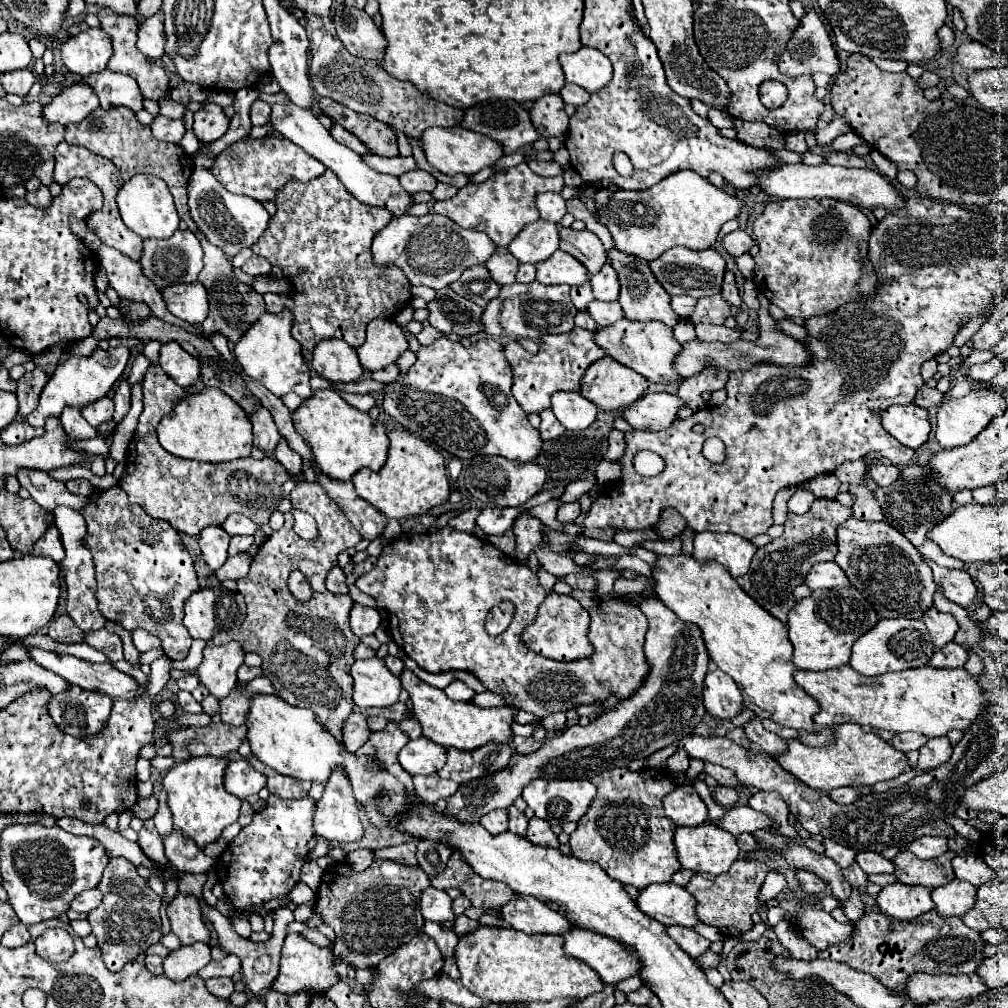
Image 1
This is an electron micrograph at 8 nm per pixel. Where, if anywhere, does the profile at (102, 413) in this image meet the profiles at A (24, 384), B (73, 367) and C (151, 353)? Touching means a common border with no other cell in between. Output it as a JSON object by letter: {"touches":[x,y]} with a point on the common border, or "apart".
{"A":"apart","B":{"touches":[93,402]},"C":"apart"}

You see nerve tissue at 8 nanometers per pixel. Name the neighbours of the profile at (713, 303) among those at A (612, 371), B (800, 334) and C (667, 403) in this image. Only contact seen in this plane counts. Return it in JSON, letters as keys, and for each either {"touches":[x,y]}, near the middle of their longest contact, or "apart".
{"A":"apart","B":"apart","C":"apart"}

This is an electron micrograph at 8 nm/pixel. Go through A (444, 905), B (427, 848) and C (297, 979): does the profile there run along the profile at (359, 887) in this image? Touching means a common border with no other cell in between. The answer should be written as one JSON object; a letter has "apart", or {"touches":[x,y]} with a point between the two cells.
{"A":{"touches":[420,903]},"B":{"touches":[424,871]},"C":{"touches":[332,957]}}

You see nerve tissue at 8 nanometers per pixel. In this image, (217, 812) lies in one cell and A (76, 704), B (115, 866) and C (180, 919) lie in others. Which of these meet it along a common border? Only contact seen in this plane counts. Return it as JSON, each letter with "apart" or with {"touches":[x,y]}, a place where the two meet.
{"A":"apart","B":"apart","C":"apart"}

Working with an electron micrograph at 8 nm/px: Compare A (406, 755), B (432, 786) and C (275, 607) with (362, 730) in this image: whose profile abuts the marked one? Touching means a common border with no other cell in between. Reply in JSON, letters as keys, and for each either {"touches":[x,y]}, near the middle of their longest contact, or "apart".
{"A":"apart","B":"apart","C":{"touches":[343,724]}}

